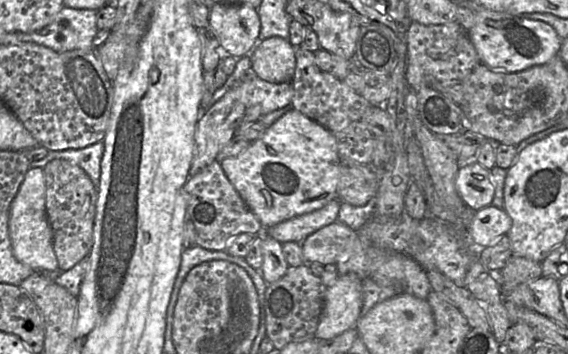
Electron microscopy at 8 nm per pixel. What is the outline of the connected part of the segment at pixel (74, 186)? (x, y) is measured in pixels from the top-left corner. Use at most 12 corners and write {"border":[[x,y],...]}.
{"border":[[78,165],[44,168],[59,270],[90,254],[98,189]]}

